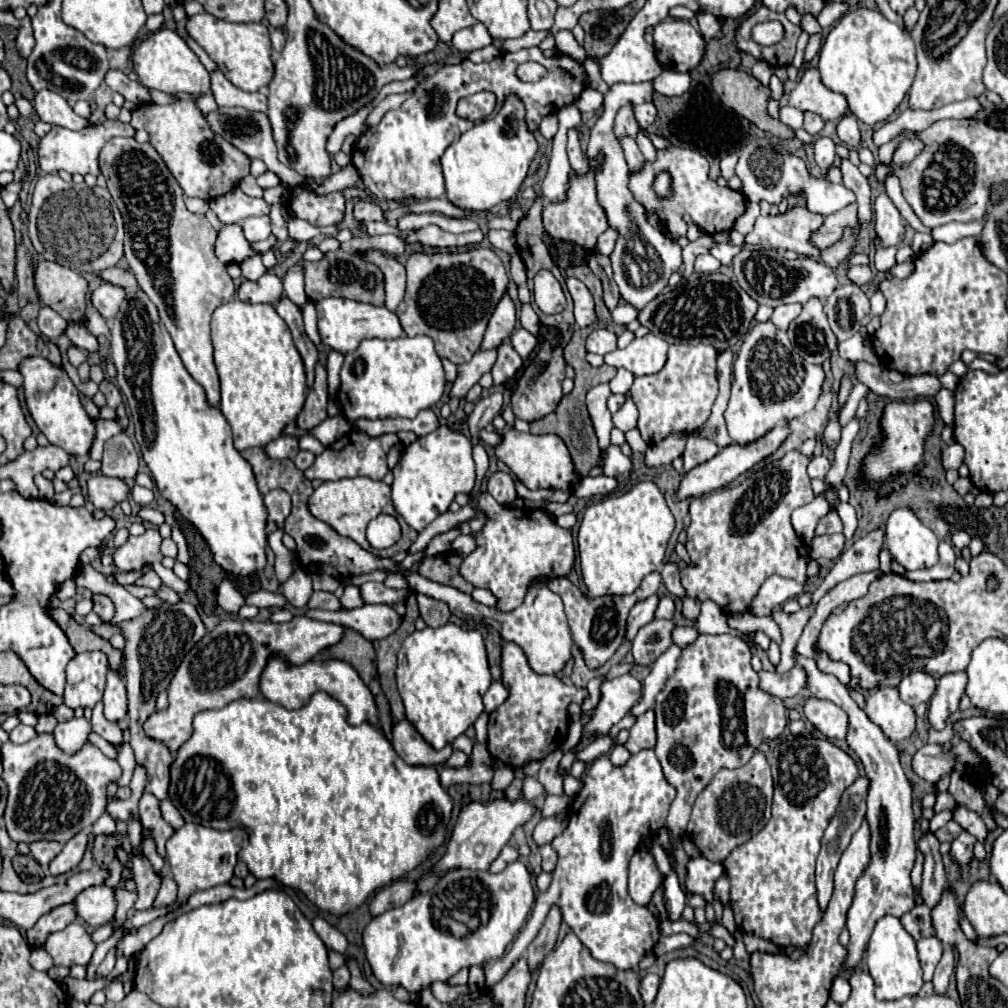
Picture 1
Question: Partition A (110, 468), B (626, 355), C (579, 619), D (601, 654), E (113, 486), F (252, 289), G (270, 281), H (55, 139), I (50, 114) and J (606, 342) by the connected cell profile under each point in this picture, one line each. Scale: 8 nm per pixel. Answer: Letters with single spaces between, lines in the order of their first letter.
A
B
C D
E
F G
H
I
J

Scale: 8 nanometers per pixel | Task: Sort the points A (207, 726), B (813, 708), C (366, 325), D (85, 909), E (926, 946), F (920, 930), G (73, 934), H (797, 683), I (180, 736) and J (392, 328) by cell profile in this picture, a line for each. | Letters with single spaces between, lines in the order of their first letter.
A
B
C J
D
E
F
G
H
I

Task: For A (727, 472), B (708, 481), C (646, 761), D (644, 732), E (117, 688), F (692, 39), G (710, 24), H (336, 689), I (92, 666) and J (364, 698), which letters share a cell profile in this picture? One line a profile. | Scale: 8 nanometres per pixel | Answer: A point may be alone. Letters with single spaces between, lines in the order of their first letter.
A B
C
D
E
F
G
H J
I

